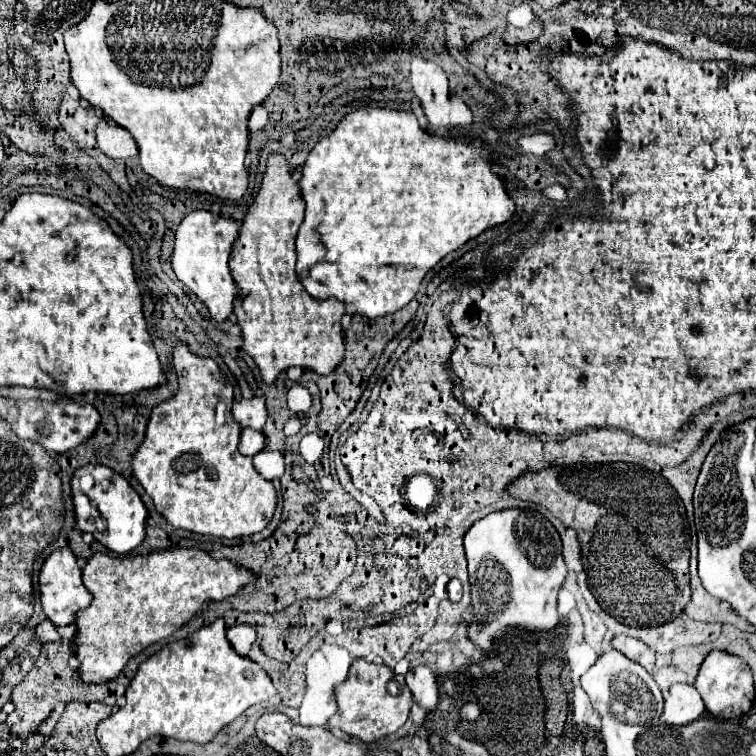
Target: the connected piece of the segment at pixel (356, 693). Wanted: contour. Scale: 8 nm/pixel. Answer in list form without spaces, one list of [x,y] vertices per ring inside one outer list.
[[[356,659],[350,667],[348,679],[334,687],[338,711],[330,717],[328,725],[346,731],[366,743],[376,743],[378,739],[396,733],[408,719],[412,707],[412,693],[406,687],[404,677],[398,677],[398,689],[388,691],[388,685],[396,683],[396,673],[384,665],[374,665],[364,659]]]

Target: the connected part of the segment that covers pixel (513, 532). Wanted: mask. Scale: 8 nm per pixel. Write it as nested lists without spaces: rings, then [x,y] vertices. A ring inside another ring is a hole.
[[[506,509],[490,513],[484,519],[476,521],[464,535],[468,575],[472,583],[472,619],[468,621],[468,637],[474,645],[480,647],[484,657],[494,655],[494,643],[504,637],[510,629],[520,629],[528,633],[550,631],[558,625],[556,595],[566,577],[566,565],[562,559],[562,541],[552,523],[532,509]]]

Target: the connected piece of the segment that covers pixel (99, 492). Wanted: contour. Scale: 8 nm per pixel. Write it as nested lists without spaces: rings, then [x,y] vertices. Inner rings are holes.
[[[86,465],[74,473],[72,479],[72,495],[76,507],[76,523],[82,531],[92,533],[96,541],[100,541],[110,551],[122,555],[136,549],[146,537],[146,517],[148,509],[142,503],[140,495],[130,487],[130,483],[104,465]],[[90,475],[94,485],[90,489],[82,487],[82,477]]]

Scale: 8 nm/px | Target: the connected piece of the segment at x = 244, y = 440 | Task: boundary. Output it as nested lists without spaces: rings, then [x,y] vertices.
[[[242,429],[242,437],[240,437],[240,453],[242,455],[250,455],[254,457],[258,451],[262,451],[266,447],[266,437],[264,433],[256,431],[256,429]]]

